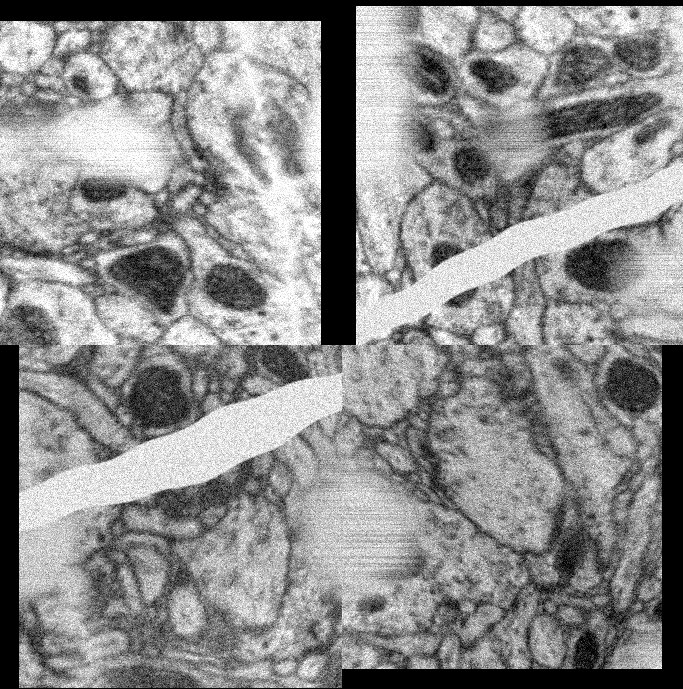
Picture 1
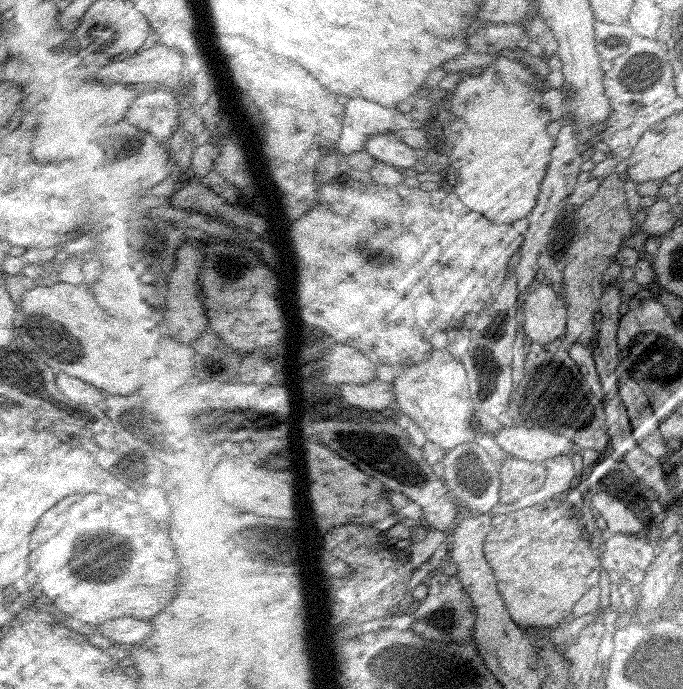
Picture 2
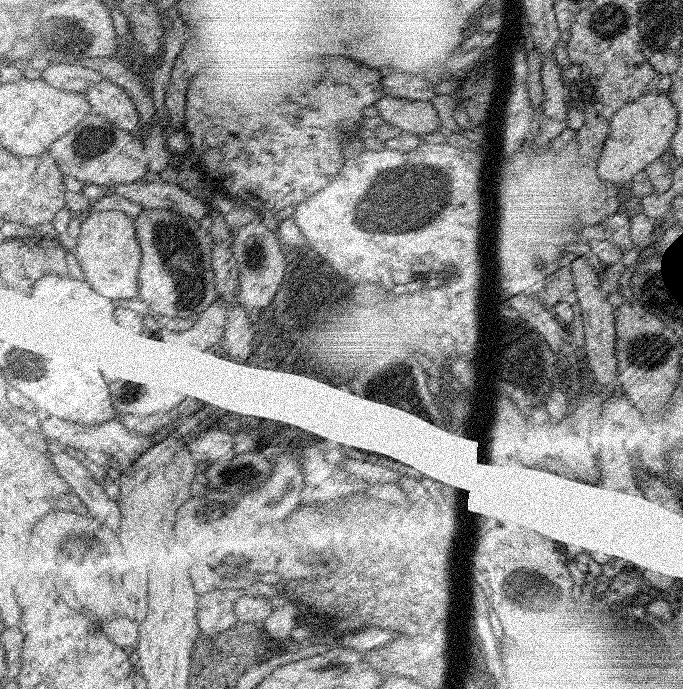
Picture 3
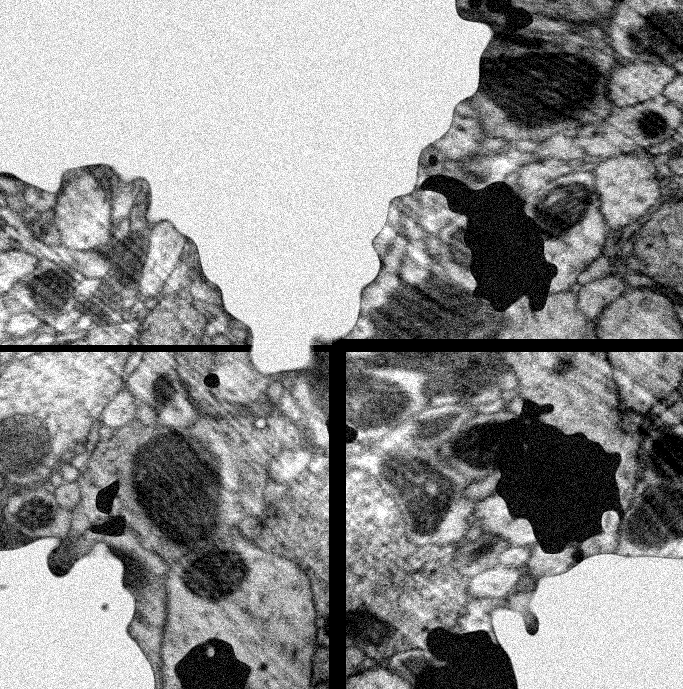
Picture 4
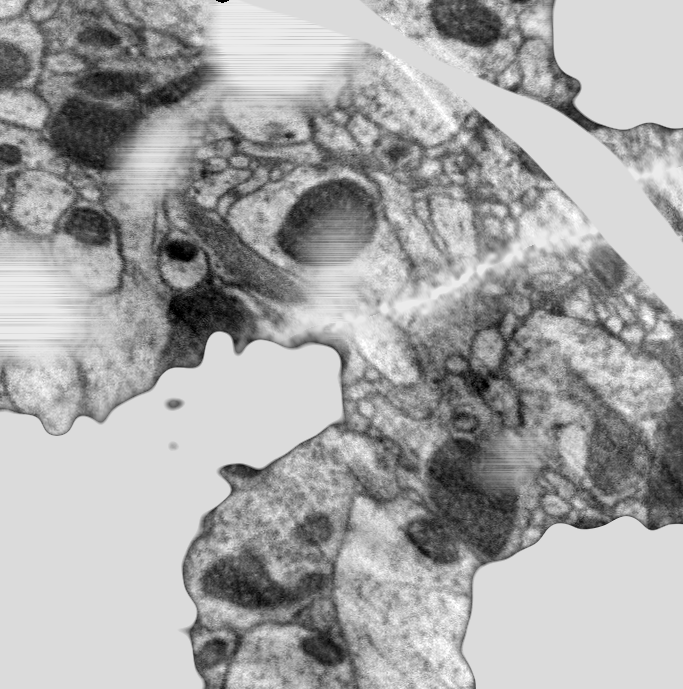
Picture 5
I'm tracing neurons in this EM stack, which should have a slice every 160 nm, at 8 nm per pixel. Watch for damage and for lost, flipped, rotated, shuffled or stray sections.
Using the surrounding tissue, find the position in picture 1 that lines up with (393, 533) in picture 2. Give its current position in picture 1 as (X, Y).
(87, 521)

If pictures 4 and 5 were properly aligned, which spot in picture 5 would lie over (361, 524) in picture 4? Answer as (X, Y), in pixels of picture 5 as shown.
(322, 495)

